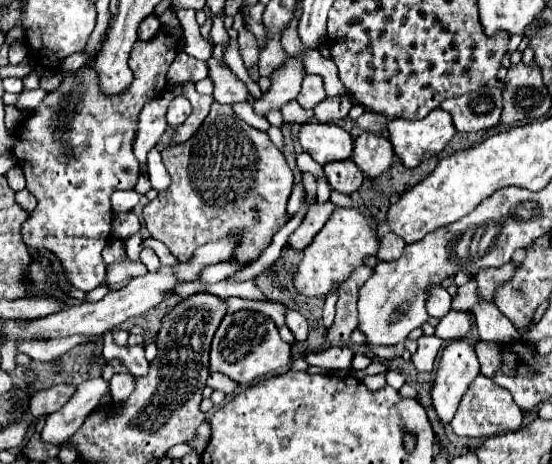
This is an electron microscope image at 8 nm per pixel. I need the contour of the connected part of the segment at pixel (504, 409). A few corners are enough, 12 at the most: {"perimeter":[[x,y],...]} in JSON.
{"perimeter":[[478,375],[452,419],[460,437],[516,431],[522,411]]}

